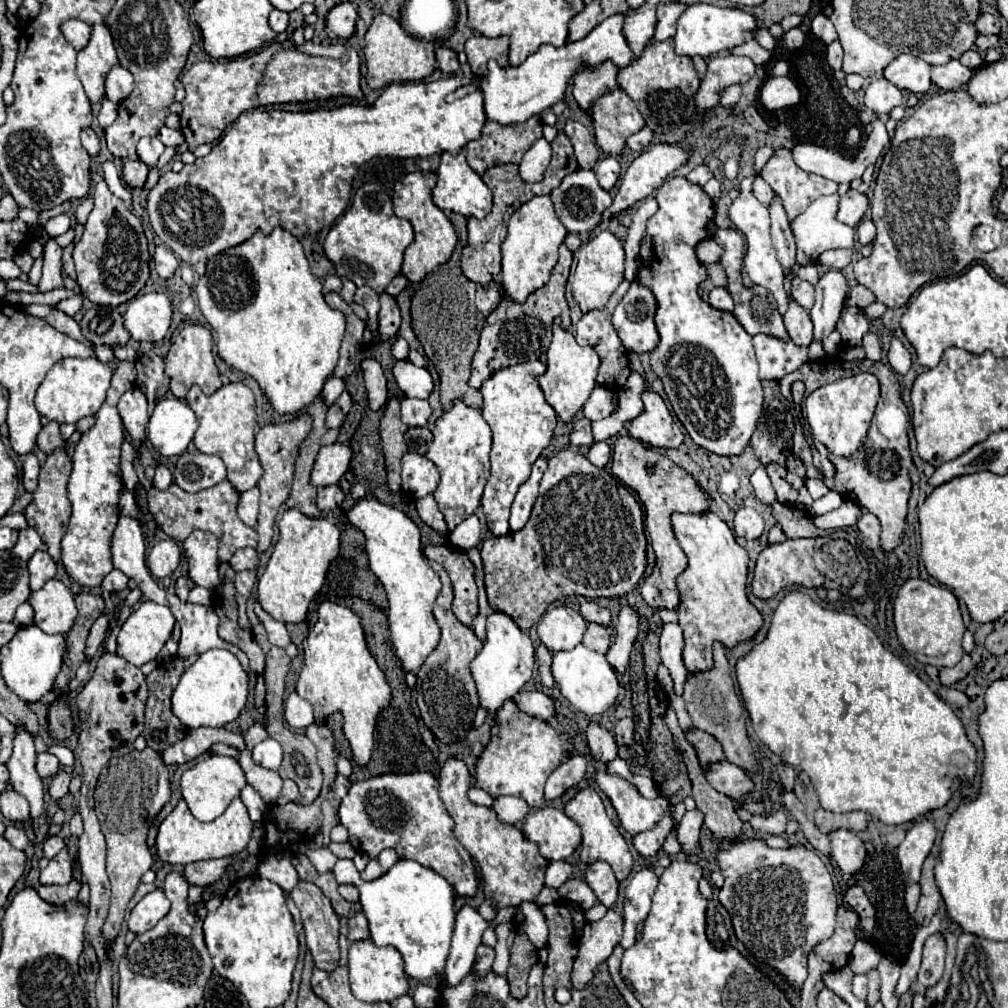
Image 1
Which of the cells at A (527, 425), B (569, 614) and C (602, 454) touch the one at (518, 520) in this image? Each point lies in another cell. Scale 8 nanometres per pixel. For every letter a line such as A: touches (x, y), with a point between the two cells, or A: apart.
A: touches (516, 492)
B: apart
C: apart

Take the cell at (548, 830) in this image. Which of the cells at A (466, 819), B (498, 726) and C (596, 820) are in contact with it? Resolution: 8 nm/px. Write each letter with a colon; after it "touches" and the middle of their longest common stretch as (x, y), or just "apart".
A: touches (535, 844)
B: touches (540, 808)
C: touches (579, 828)

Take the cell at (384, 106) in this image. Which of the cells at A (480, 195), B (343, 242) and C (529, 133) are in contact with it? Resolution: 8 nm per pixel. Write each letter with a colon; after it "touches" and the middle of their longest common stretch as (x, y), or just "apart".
A: touches (451, 153)
B: touches (345, 209)
C: touches (479, 137)

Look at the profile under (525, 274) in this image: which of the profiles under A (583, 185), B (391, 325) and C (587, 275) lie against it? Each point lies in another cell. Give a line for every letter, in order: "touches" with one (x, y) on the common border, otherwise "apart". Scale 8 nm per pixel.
A: touches (557, 215)
B: apart
C: apart

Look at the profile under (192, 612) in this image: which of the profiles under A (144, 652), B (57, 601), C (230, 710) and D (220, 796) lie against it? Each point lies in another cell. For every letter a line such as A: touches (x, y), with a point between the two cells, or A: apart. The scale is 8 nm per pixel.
A: touches (172, 613)
B: apart
C: touches (232, 653)
D: apart

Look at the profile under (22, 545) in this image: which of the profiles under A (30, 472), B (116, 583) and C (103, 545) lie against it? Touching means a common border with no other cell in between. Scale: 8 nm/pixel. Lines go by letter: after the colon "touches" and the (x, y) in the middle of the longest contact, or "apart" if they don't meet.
A: apart
B: apart
C: apart

